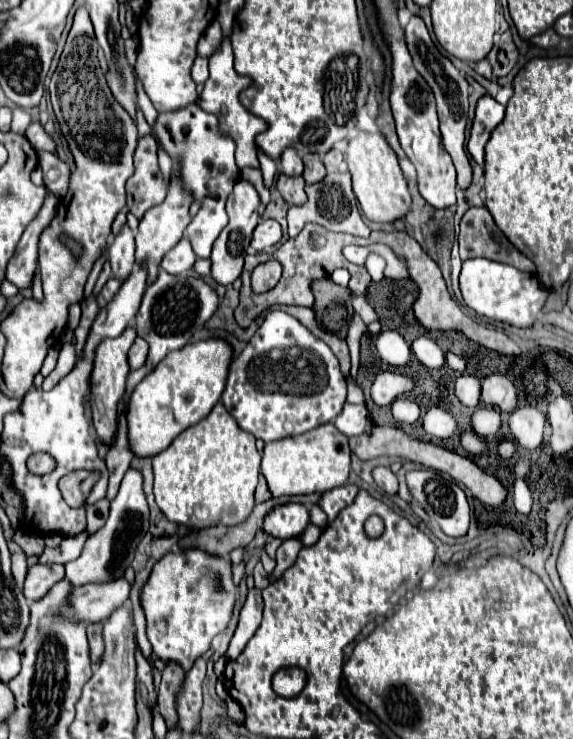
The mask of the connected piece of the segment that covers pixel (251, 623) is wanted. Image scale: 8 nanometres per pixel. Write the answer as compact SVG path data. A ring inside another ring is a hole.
M244 608L240 610L238 628L236 628L236 632L230 640L230 646L228 646L228 658L236 658L244 650L248 640L258 630L260 622L262 622L262 612L244 612Z

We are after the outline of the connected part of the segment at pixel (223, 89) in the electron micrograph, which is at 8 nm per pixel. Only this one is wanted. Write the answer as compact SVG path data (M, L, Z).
M228 38L222 40L220 48L210 56L210 78L206 80L206 86L200 94L200 108L204 108L206 112L218 114L220 116L220 128L224 132L228 132L230 138L234 138L236 142L236 164L238 168L246 168L246 166L258 166L258 146L254 142L254 138L266 130L266 122L260 120L258 116L254 116L252 112L248 112L242 102L240 102L240 92L244 88L250 86L250 78L248 76L240 76L238 72L234 72L234 54L232 54L232 44Z

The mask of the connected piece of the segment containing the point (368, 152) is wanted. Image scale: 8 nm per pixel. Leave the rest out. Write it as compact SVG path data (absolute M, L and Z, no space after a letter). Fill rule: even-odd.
M360 132L354 140L350 140L346 158L348 158L348 170L352 174L352 182L354 182L354 194L362 206L364 216L370 222L388 224L404 218L410 212L412 196L410 196L408 180L400 170L396 152L388 146L382 134Z

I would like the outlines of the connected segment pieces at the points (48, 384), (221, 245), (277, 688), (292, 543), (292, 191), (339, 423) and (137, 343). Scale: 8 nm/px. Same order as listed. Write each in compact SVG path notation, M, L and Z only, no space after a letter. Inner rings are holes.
M64 344L62 350L60 350L60 356L58 356L58 364L54 368L54 372L44 380L42 388L44 390L52 390L76 364L76 354L74 354L74 344Z
M240 180L236 186L234 186L234 192L230 194L228 202L226 202L226 210L228 210L228 226L220 232L220 236L216 238L214 242L214 248L212 248L212 278L224 286L230 286L236 278L240 278L240 272L242 272L242 266L244 266L244 256L246 256L246 248L250 244L250 238L252 238L252 232L258 224L258 206L260 206L260 196L256 192L256 188L246 182L246 180Z
M300 668L296 670L280 670L274 674L272 678L272 686L274 686L274 692L280 694L280 696L298 696L302 692L306 684L306 672L302 672Z
M288 538L288 540L282 542L282 546L280 546L278 552L276 552L276 564L278 564L278 566L276 566L274 574L272 574L274 580L276 580L286 568L290 568L290 566L296 562L300 550L302 550L300 538Z
M280 174L276 180L276 188L282 194L282 198L288 204L304 204L306 202L306 192L304 192L304 178L302 176L286 176Z
M344 404L340 416L334 420L336 428L346 436L358 436L370 424L370 414L362 404Z
M136 338L130 352L128 352L128 366L130 370L136 370L144 364L146 360L146 354L148 354L148 344L142 340L142 338Z

